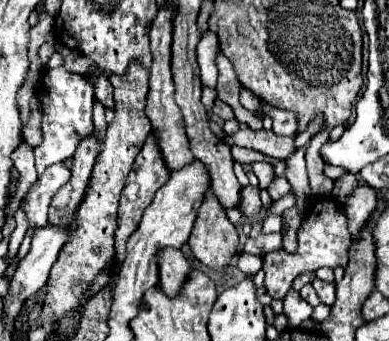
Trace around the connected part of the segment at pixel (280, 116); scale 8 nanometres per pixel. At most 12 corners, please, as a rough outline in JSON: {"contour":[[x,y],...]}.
{"contour":[[266,102],[263,110],[273,118],[279,136],[297,134],[297,114]]}

